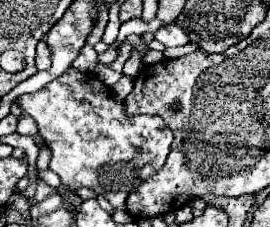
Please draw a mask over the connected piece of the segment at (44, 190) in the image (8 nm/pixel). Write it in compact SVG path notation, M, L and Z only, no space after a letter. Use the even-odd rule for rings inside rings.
M38 179L36 193L30 202L39 203L46 199L48 196L51 196L55 193L57 193L56 189L50 187L49 185L46 185L44 181L40 181L40 179Z

